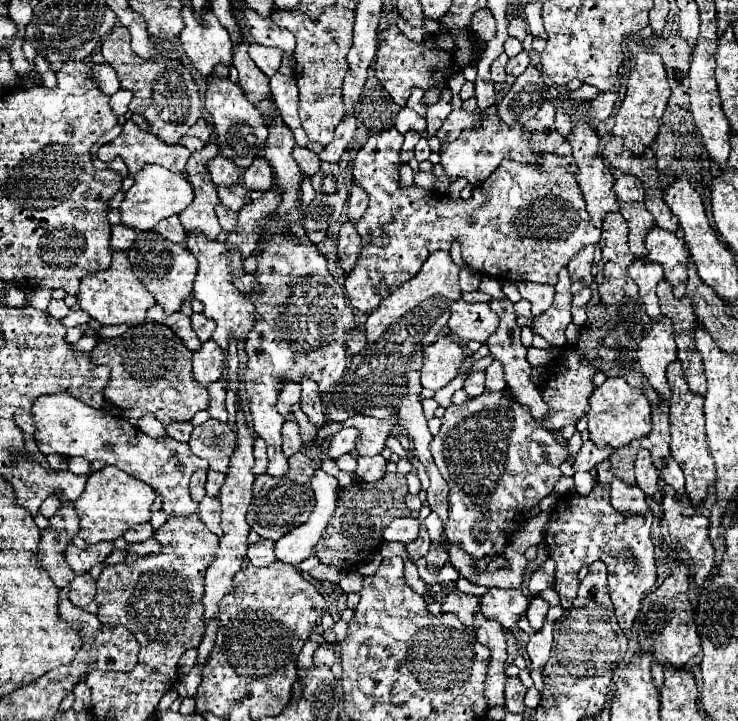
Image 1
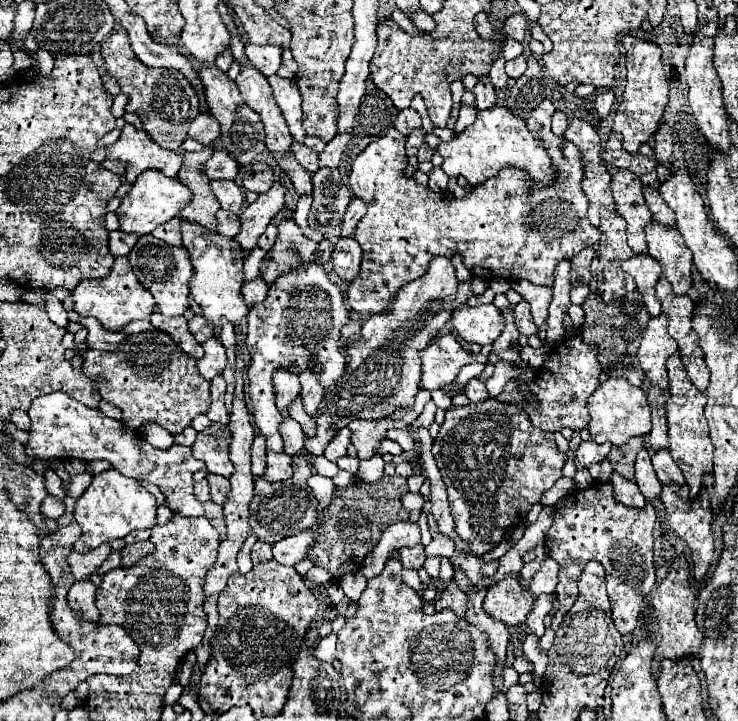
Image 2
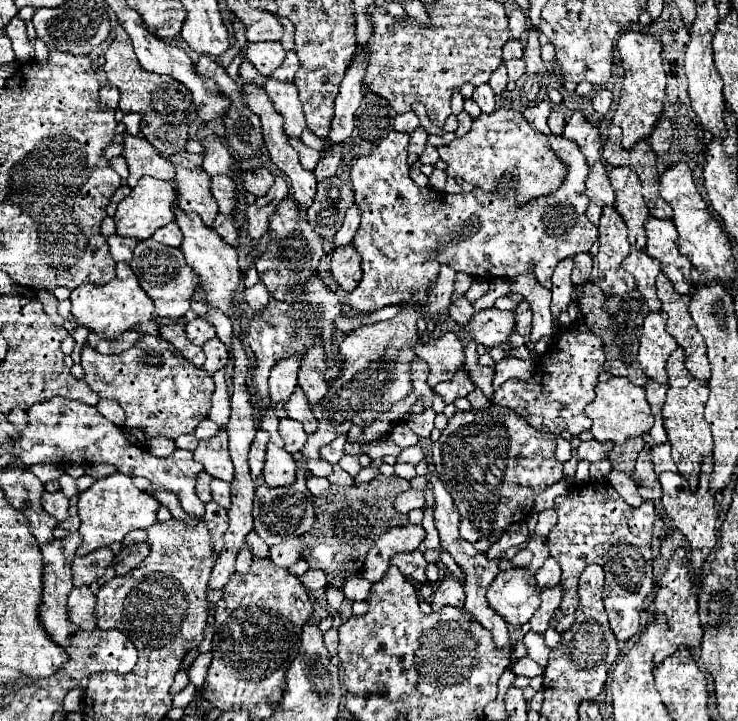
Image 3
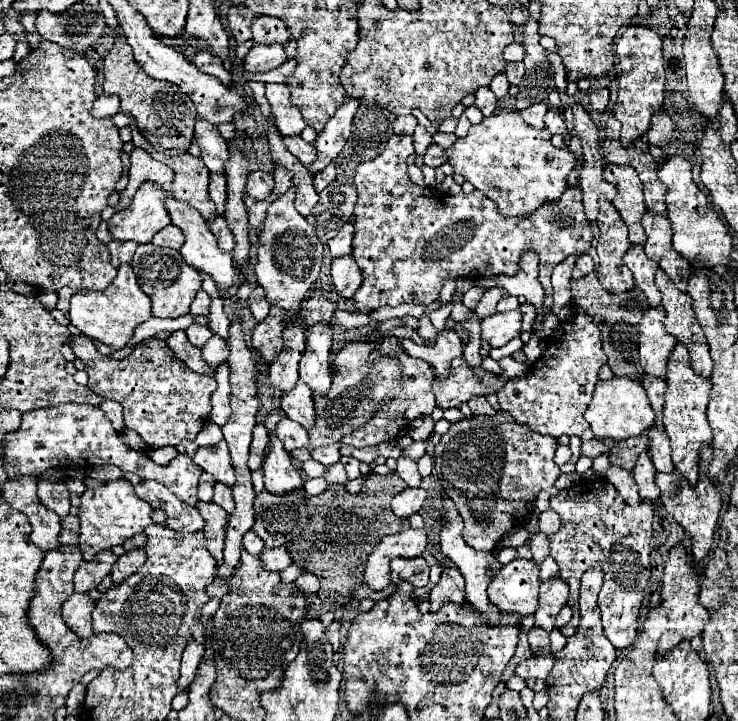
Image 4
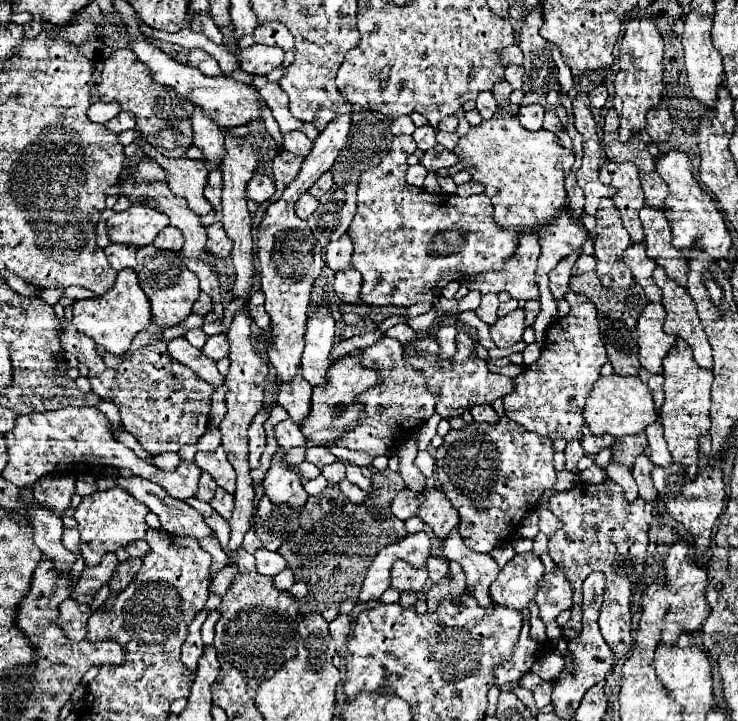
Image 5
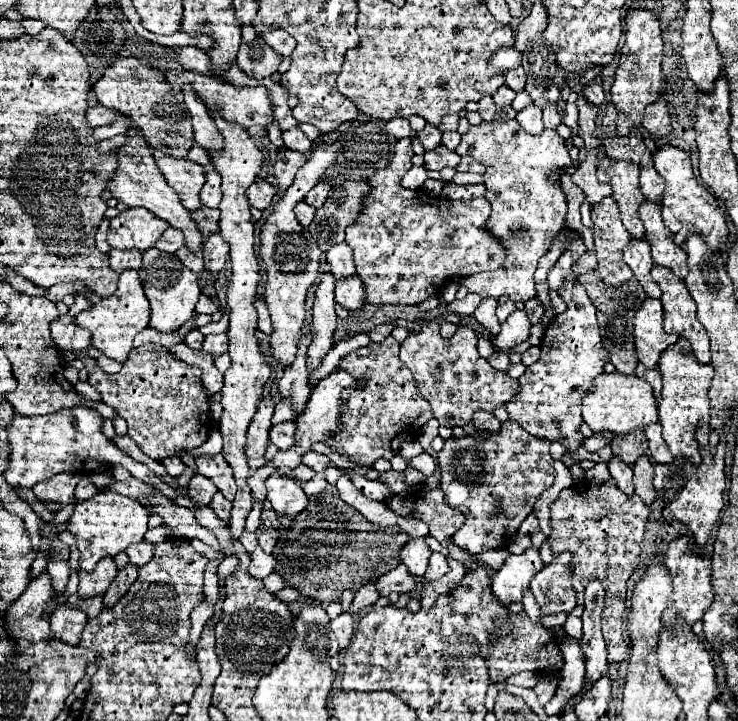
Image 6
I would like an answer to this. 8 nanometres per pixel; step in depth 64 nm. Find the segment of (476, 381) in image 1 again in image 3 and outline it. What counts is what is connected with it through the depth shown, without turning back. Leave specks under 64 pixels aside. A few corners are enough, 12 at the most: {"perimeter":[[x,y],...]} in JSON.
{"perimeter":[[480,388],[470,392],[470,400],[474,410],[490,408],[490,400],[484,396]]}

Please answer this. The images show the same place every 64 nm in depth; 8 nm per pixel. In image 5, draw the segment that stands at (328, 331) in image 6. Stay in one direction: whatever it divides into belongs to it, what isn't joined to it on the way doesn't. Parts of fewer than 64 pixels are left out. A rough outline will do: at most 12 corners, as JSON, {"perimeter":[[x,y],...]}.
{"perimeter":[[318,306],[304,334],[302,376],[322,386],[334,346],[330,306]]}

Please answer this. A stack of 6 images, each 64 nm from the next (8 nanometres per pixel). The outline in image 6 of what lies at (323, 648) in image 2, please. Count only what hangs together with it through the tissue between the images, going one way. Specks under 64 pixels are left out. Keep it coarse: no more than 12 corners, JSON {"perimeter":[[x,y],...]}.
{"perimeter":[[350,612],[330,622],[340,648],[346,648],[354,634]]}

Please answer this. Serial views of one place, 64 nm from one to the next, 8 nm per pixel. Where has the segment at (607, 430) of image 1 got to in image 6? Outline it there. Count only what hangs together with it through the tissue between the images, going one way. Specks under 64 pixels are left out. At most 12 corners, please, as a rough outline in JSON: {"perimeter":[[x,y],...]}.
{"perimeter":[[600,374],[582,402],[594,432],[628,434],[658,422],[652,386]]}

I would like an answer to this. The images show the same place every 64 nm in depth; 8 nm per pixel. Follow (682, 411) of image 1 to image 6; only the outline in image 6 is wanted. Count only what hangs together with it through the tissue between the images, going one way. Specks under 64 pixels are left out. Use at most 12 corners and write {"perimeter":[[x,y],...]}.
{"perimeter":[[680,338],[660,354],[662,436],[698,466],[712,364]]}

